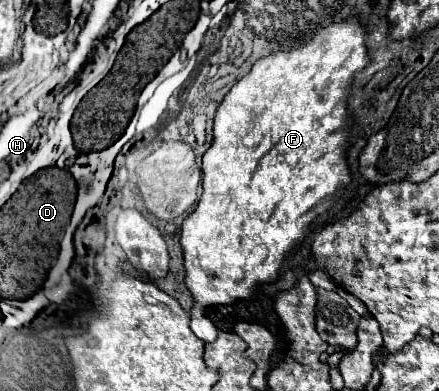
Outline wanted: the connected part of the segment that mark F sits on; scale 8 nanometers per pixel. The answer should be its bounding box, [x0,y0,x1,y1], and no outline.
[180,20,370,344]

